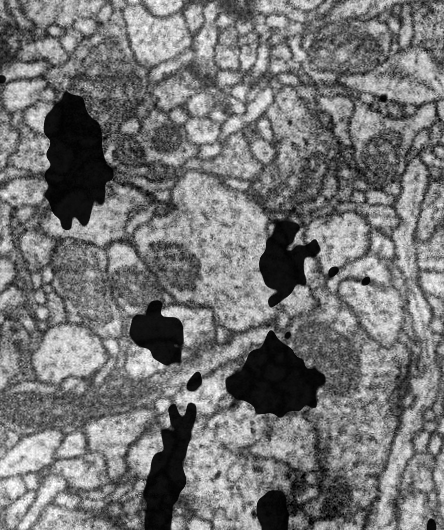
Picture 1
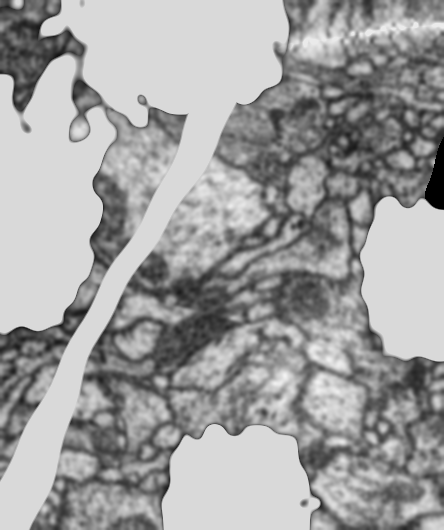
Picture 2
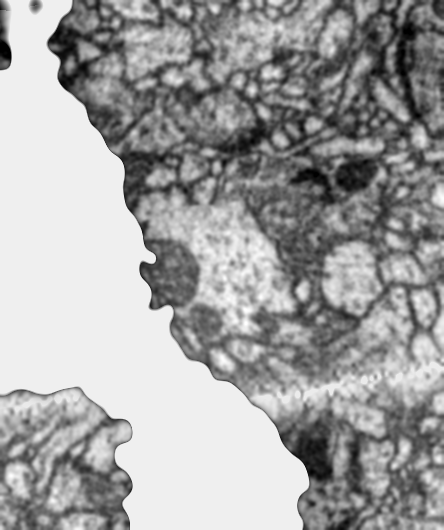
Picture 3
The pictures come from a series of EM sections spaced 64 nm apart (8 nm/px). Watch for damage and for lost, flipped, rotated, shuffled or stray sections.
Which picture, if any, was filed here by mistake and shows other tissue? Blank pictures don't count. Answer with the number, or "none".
none

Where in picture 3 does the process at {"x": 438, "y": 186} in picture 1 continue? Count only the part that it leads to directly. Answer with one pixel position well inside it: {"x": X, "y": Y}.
{"x": 423, "y": 220}

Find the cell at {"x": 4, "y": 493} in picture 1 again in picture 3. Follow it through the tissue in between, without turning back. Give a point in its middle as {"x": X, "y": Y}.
{"x": 18, "y": 476}

